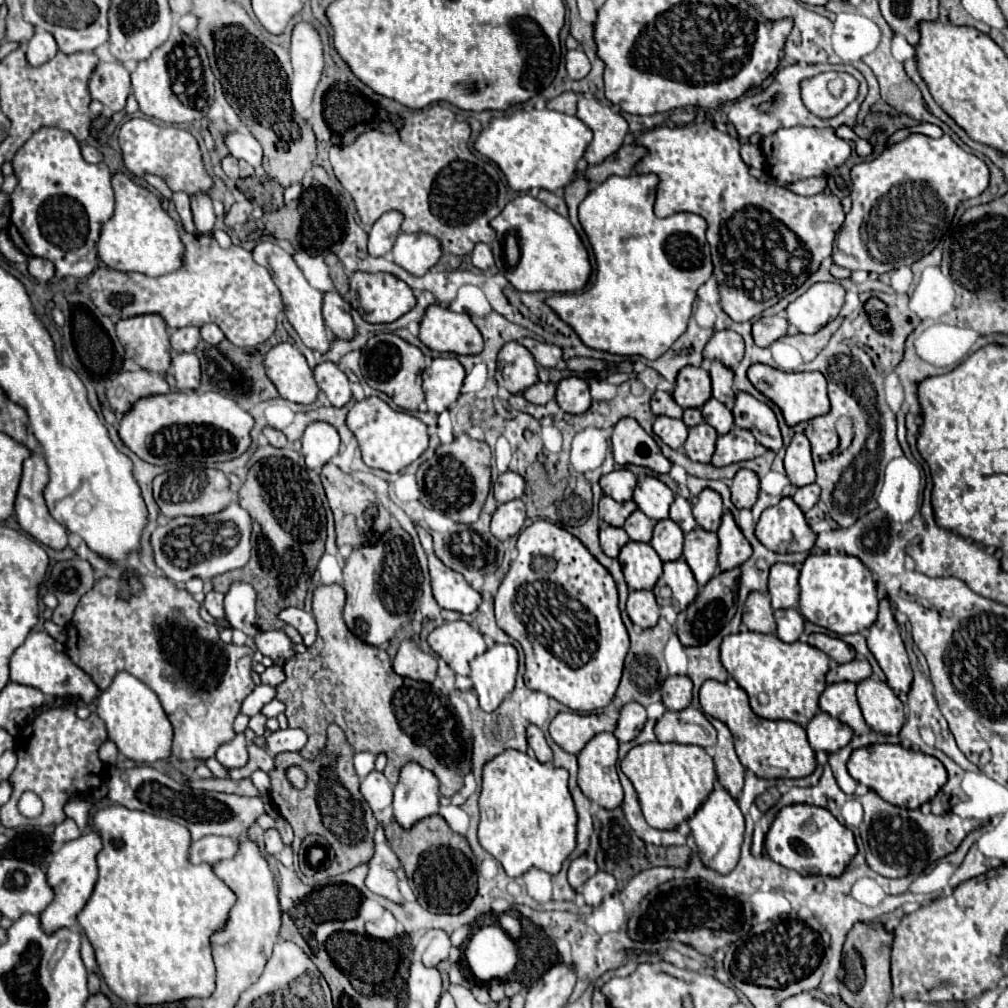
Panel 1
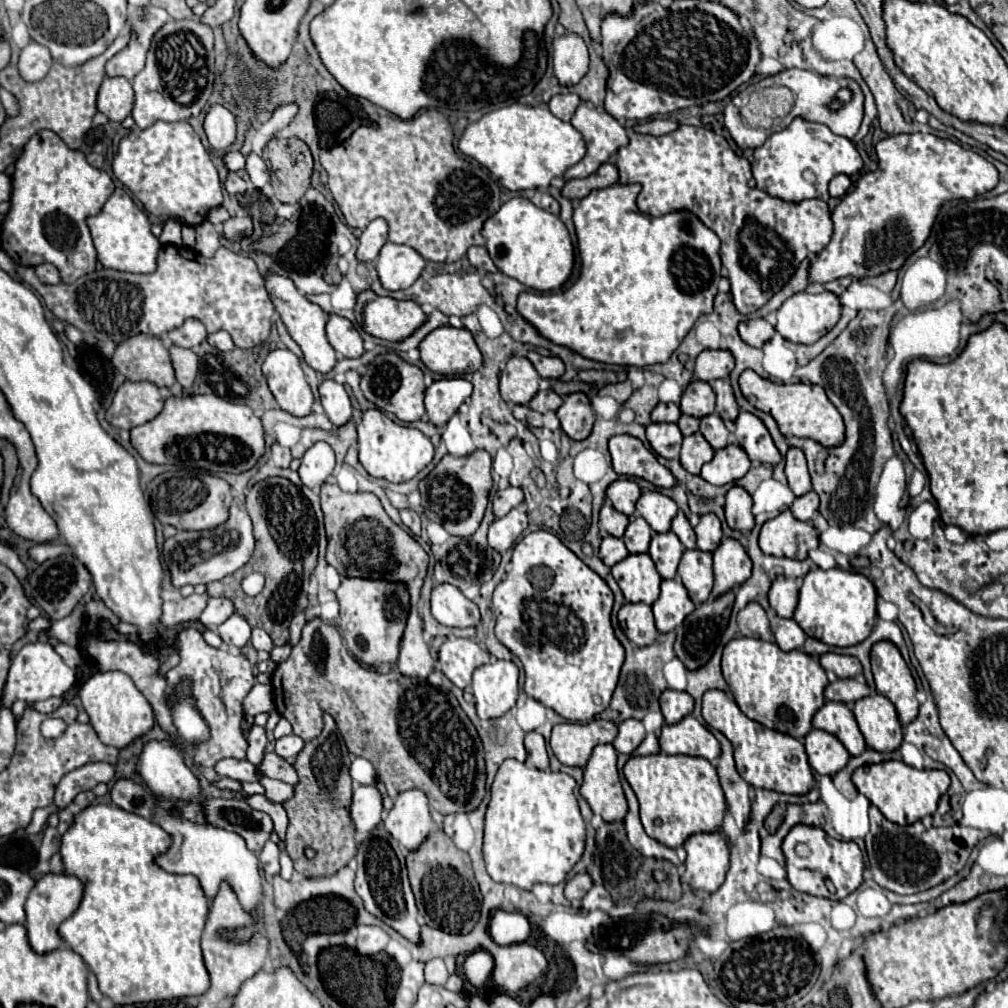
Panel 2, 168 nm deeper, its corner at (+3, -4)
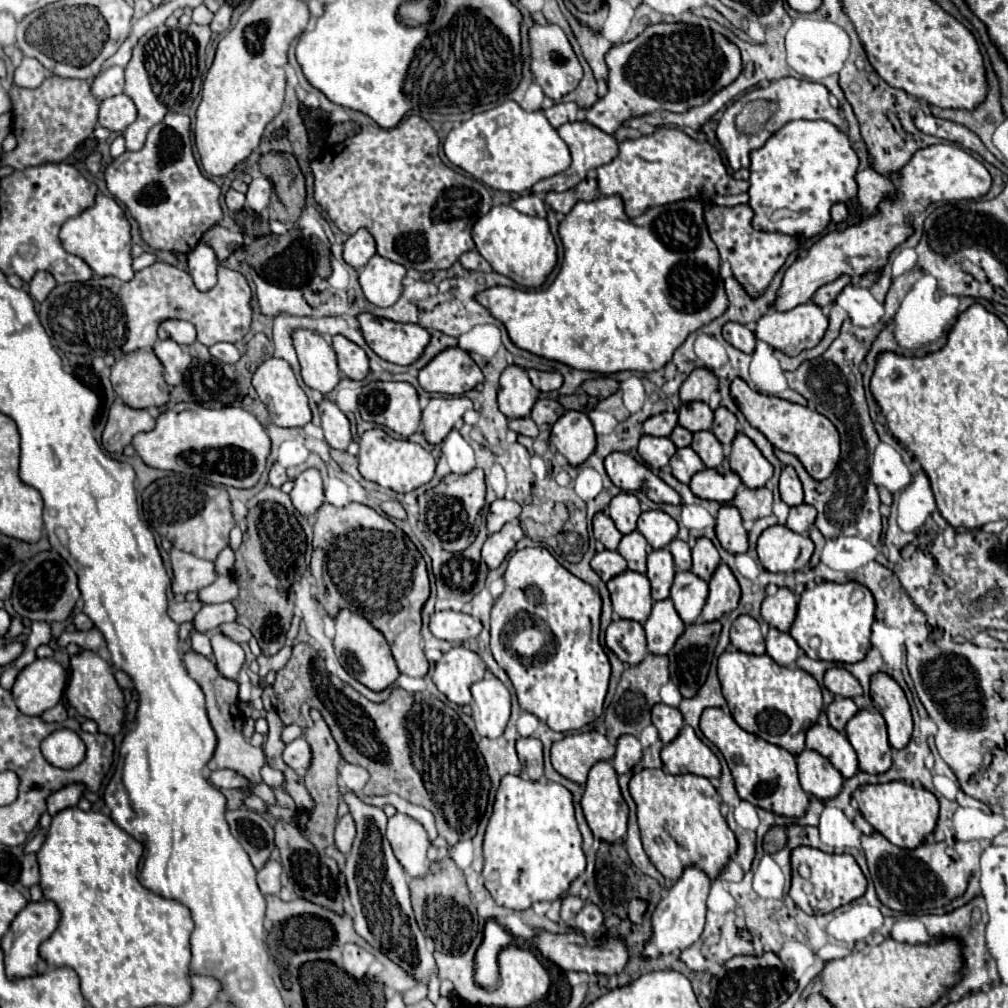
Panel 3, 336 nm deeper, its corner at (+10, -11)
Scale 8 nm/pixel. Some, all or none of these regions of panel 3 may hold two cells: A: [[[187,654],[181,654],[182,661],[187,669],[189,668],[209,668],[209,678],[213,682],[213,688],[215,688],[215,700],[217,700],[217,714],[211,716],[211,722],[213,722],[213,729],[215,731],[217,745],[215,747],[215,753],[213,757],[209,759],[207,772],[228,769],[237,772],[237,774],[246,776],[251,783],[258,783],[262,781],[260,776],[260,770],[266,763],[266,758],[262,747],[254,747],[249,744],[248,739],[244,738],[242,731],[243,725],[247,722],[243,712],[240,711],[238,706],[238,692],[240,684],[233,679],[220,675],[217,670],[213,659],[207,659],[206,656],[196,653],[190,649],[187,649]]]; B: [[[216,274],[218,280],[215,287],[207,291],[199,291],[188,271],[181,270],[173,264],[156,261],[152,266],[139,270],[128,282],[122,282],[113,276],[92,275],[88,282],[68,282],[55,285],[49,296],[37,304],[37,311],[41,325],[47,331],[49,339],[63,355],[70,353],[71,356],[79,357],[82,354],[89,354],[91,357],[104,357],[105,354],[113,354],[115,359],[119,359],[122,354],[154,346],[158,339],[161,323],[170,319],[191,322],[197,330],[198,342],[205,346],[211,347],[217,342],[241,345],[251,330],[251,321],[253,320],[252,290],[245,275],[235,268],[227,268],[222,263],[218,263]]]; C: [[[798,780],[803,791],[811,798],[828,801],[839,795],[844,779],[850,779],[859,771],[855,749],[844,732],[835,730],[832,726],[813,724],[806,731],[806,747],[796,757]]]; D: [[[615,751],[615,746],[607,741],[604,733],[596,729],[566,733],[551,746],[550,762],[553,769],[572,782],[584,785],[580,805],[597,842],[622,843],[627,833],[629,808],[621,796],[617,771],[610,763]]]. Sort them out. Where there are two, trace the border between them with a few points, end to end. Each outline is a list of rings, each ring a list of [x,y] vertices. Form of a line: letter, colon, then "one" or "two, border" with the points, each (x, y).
A: one
B: one
C: two, border (806, 747), (816, 750), (821, 754), (839, 772), (843, 779)
D: two, border (609, 761), (600, 759), (587, 772), (584, 785)

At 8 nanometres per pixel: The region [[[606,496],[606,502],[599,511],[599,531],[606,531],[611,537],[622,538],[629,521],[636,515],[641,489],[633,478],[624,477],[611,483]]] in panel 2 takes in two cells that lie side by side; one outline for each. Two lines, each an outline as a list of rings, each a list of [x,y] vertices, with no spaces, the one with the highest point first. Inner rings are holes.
[[[621,478],[614,481],[606,490],[606,501],[614,506],[616,511],[633,518],[636,515],[636,505],[641,496],[641,489],[633,478]]]
[[[609,501],[603,503],[599,513],[599,531],[606,531],[606,533],[609,533],[611,537],[622,538],[631,518],[628,518],[626,515],[616,511]]]

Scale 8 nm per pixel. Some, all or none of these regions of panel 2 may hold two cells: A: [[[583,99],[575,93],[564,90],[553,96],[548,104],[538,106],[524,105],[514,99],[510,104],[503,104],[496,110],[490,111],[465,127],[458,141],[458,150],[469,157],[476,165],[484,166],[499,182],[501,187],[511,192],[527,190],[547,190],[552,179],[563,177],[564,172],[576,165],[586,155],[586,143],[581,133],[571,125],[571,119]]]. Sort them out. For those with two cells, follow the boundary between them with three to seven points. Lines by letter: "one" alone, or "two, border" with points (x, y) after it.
A: two, border (548, 104), (548, 108), (556, 116), (570, 122)

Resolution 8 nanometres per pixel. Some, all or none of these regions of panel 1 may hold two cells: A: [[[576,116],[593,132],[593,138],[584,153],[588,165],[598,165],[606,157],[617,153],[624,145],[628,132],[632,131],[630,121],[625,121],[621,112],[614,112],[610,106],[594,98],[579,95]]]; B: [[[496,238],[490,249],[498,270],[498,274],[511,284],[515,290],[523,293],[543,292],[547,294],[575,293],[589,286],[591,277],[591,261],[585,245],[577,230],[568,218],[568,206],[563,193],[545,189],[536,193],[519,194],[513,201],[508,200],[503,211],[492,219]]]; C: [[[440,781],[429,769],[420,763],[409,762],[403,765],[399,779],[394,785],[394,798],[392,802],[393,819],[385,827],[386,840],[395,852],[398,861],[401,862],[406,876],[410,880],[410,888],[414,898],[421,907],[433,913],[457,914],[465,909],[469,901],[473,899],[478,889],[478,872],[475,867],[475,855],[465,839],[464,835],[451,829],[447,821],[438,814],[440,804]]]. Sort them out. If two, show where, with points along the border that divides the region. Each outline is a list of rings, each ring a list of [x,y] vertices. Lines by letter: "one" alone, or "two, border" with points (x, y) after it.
A: one
B: two, border (535, 193), (534, 195), (542, 202), (562, 216), (567, 216)
C: two, border (437, 814), (424, 816), (407, 828), (393, 818)

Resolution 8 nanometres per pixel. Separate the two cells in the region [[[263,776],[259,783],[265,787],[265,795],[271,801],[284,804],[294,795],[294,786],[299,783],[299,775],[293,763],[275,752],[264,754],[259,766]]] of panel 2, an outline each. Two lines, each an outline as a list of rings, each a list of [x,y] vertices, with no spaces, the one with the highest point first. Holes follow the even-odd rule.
[[[275,752],[264,754],[259,770],[261,770],[263,776],[277,779],[283,783],[289,783],[292,786],[299,783],[299,775],[294,769],[293,763],[289,763],[289,761],[286,761]]]
[[[262,776],[259,782],[265,787],[265,795],[271,801],[284,804],[294,795],[294,786],[271,777]]]

